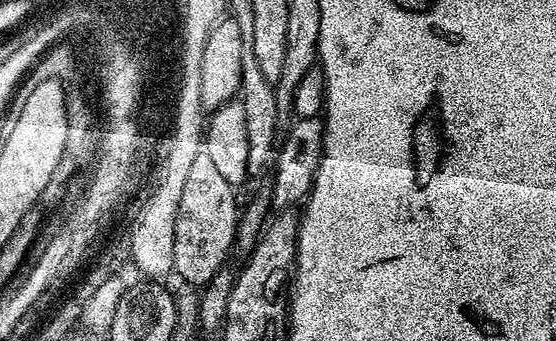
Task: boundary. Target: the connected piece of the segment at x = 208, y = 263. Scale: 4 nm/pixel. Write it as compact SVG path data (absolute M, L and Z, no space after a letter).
M201 154L193 161L185 188L181 193L181 206L177 210L173 254L174 275L191 284L204 286L217 271L228 263L227 255L235 248L235 229L239 227L240 209L235 209L236 189L213 166L213 161Z

